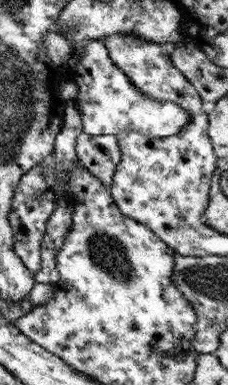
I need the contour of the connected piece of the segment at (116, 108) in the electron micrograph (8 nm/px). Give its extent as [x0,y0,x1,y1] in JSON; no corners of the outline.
[67,40,190,138]

